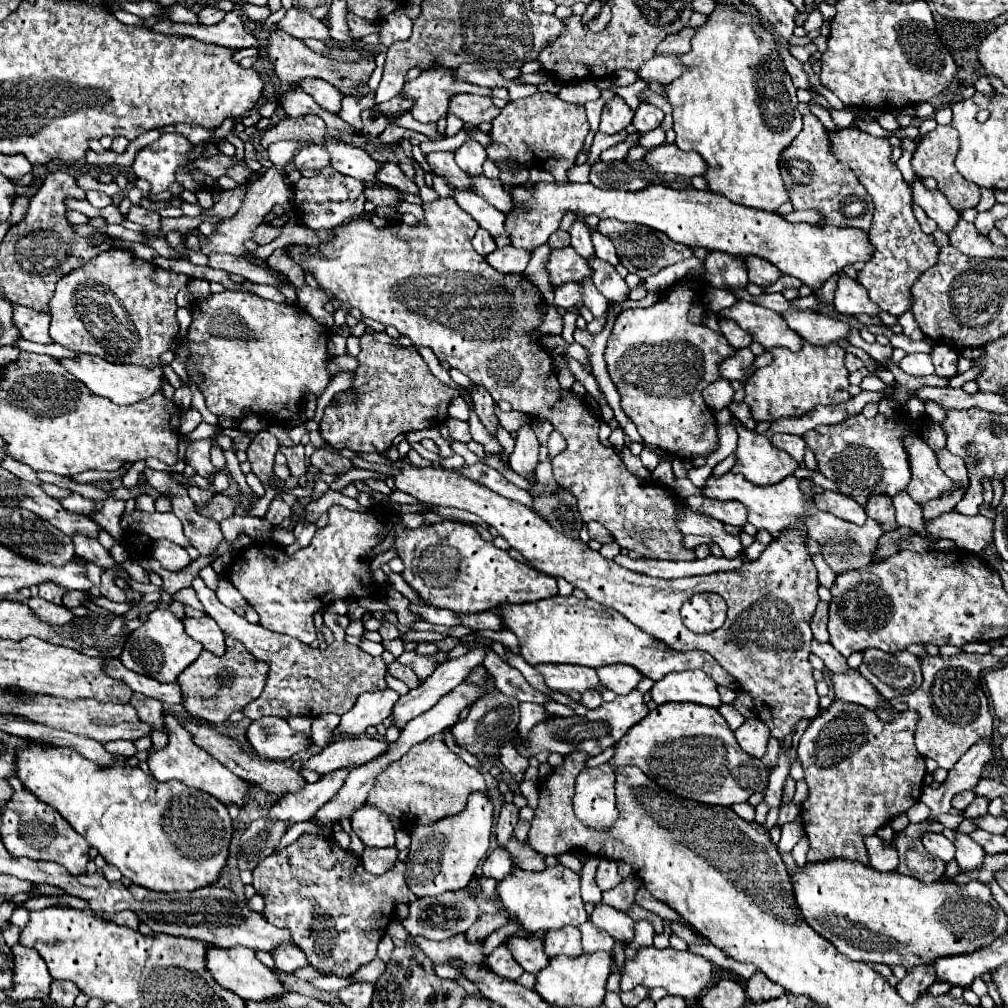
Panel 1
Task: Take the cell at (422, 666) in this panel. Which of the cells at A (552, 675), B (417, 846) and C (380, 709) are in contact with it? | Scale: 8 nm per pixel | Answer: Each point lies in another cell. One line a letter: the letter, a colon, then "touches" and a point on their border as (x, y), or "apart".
A: apart
B: apart
C: apart

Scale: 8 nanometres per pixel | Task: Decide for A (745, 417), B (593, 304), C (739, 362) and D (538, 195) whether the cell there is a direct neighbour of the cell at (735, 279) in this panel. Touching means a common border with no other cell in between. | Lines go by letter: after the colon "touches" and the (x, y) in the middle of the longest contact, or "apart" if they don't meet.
A: apart
B: apart
C: apart
D: touches (728, 253)

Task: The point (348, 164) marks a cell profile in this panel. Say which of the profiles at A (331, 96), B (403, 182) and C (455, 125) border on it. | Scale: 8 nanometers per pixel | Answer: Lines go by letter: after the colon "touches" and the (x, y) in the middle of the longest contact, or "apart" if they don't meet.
A: apart
B: touches (379, 171)
C: apart

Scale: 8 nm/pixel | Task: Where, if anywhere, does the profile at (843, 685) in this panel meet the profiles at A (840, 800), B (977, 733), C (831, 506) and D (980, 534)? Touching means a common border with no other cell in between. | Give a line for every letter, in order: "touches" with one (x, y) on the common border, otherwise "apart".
A: touches (855, 703)
B: touches (882, 706)
C: apart
D: apart

